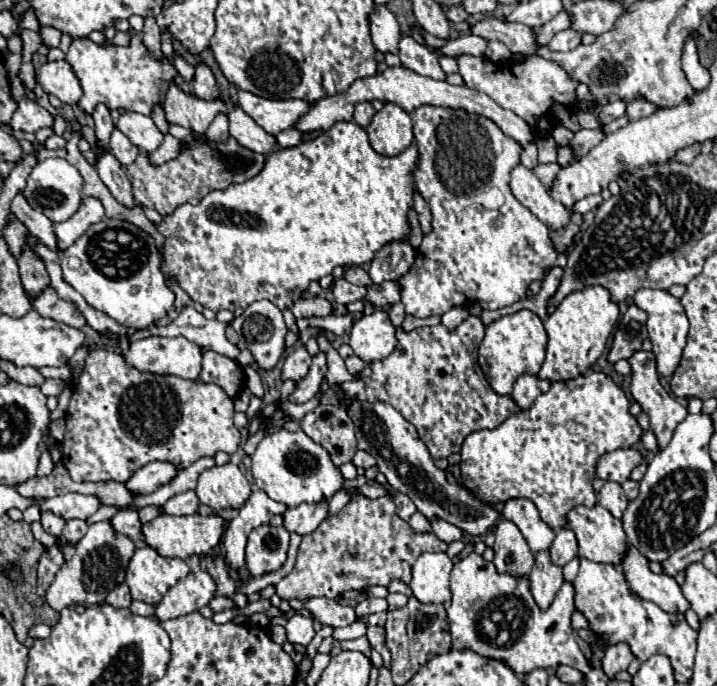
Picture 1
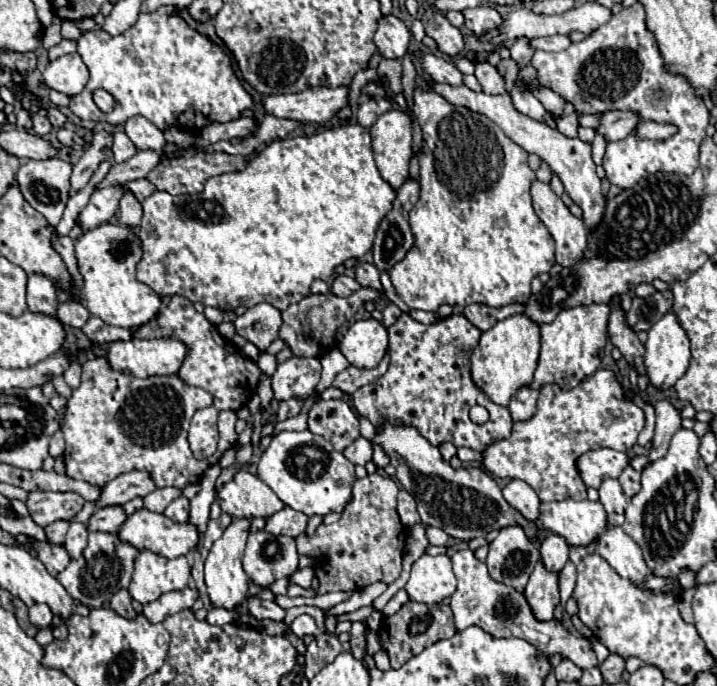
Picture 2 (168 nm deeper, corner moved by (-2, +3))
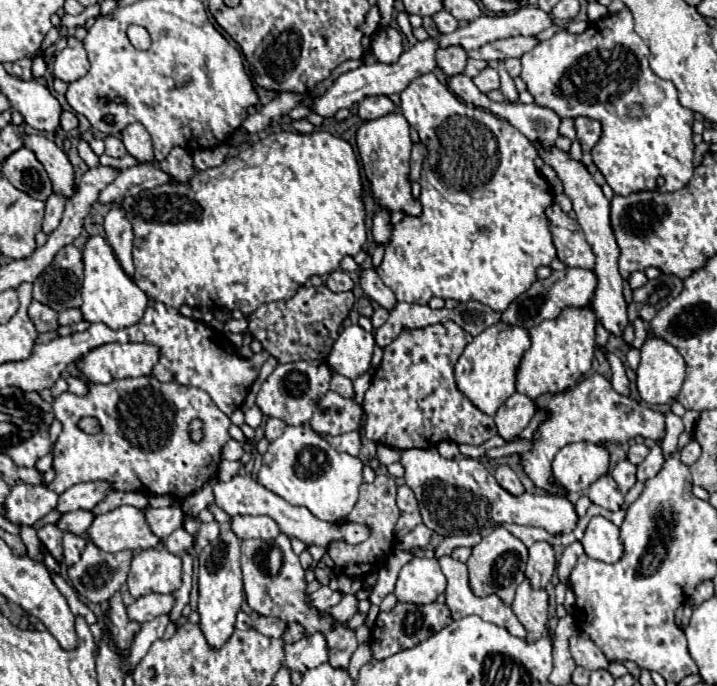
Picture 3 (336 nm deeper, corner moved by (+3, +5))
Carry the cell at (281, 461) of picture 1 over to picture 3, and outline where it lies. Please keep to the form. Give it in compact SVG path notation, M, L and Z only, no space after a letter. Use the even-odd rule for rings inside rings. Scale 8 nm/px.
M301 424L287 426L283 436L269 444L269 450L263 454L257 482L285 498L289 504L305 506L313 516L333 522L353 510L359 496L359 486L363 482L361 470L363 462L359 458L333 450L329 442L309 424Z

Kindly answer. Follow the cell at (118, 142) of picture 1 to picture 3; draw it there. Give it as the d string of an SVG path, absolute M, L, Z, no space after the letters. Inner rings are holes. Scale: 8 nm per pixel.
M107 136L105 138L105 154L113 156L113 158L123 158L127 154L119 136Z

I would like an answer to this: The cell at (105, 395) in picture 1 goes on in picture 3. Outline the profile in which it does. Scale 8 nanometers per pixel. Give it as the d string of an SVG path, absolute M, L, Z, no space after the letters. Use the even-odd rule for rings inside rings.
M155 376L113 380L113 384L87 382L87 386L89 390L85 396L63 392L53 402L53 412L55 412L55 418L63 424L63 432L59 434L53 446L53 456L55 456L53 468L57 476L49 484L49 490L55 490L57 494L61 494L79 482L109 480L113 482L115 490L141 490L149 494L171 494L175 498L185 498L193 494L195 490L199 490L209 478L217 474L217 468L221 462L221 448L231 438L227 432L231 420L213 404L207 392L199 388L187 388L177 382L161 384ZM87 416L99 420L101 430L97 434L87 434L79 428L79 420ZM191 418L201 418L205 424L205 436L203 436L203 442L199 444L189 440L187 424Z

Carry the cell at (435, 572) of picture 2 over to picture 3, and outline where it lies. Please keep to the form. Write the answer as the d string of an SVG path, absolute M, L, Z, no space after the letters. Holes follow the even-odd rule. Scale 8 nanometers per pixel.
M413 558L407 562L395 584L395 596L399 602L431 604L445 592L447 578L441 572L437 558Z

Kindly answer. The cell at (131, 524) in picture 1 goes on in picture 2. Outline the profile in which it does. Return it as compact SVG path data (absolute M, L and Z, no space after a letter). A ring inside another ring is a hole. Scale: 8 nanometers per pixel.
M120 506L100 508L96 510L88 520L88 532L110 532L116 534L120 530L120 524L126 520L126 514Z

